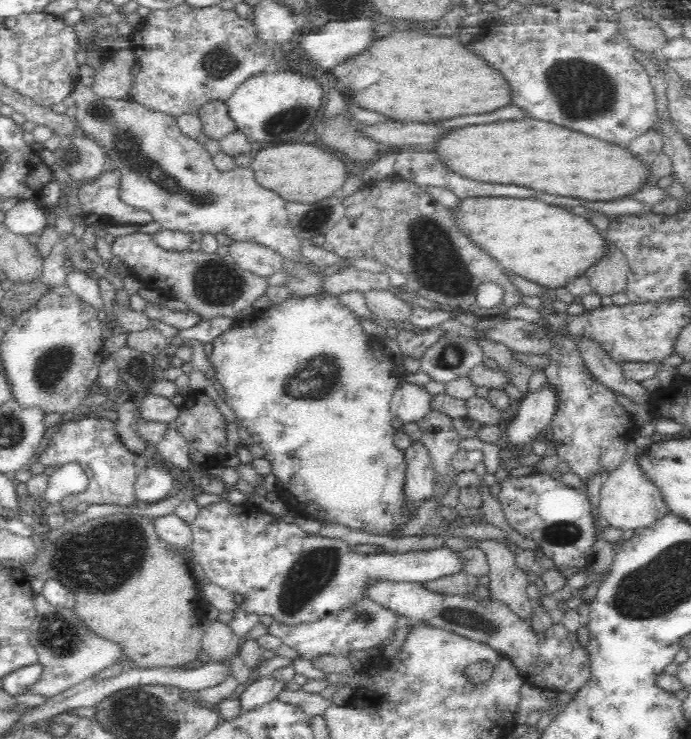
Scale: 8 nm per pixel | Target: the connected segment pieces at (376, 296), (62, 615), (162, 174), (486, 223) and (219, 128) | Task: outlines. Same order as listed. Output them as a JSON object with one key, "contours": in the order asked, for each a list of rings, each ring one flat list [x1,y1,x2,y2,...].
{"contours":[[[370,288,362,292,362,298,378,319,404,322,407,320,409,306,406,301,398,298,392,289]],[[42,593,36,594,34,604,36,618,32,624,31,643,38,653,43,672,40,680,32,686,32,692,42,698,54,696,76,683,98,677,124,654,122,642,94,631,75,607,54,606]],[[77,82,71,92,74,105,69,110,71,128,92,137,103,146,110,166,120,169,122,180,120,198,129,205,148,210,161,227,186,232,212,231,226,233,233,241,258,242,282,257,302,259,298,237,290,224,286,201,275,191,256,181,254,169,249,165,236,165,220,170,214,164,212,154,196,137,182,133,177,115,145,106,131,99,100,98,91,87]],[[488,196,488,198,466,198,462,199,462,206,460,206,460,210,455,213,460,223,464,227,464,230,467,231,468,235,481,247,483,251,490,254,496,262,501,264,501,268,503,269,512,269,516,271,516,273,522,275,524,278,528,280,536,282,538,285,541,285,544,288,548,289,556,289,558,287,564,286,569,280,573,278,582,276,585,274,586,270,590,268,590,266,594,266,596,262,600,262,600,258,606,257,608,253,611,252,613,248,613,244,611,240,607,236,606,231,602,232,599,230,594,224,590,223,588,219,584,216,579,216,578,214,574,214,569,208,565,208,564,206,554,206,552,204,544,203,540,199,536,200,536,198,518,198,518,197,505,197,505,196]],[[212,98,199,110,201,118,201,130,210,138,219,140,231,130,236,129,236,123,232,119,227,100]]]}

